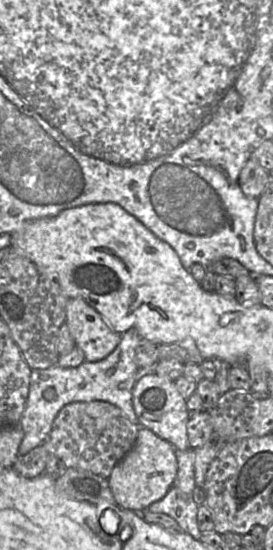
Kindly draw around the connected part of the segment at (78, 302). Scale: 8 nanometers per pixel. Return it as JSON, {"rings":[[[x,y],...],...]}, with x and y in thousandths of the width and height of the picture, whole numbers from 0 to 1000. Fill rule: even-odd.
{"rings":[[[256,542],[242,560],[242,582],[278,631],[308,644],[311,656],[355,658],[403,645],[443,620],[447,607],[421,604],[359,565],[300,542]]]}

